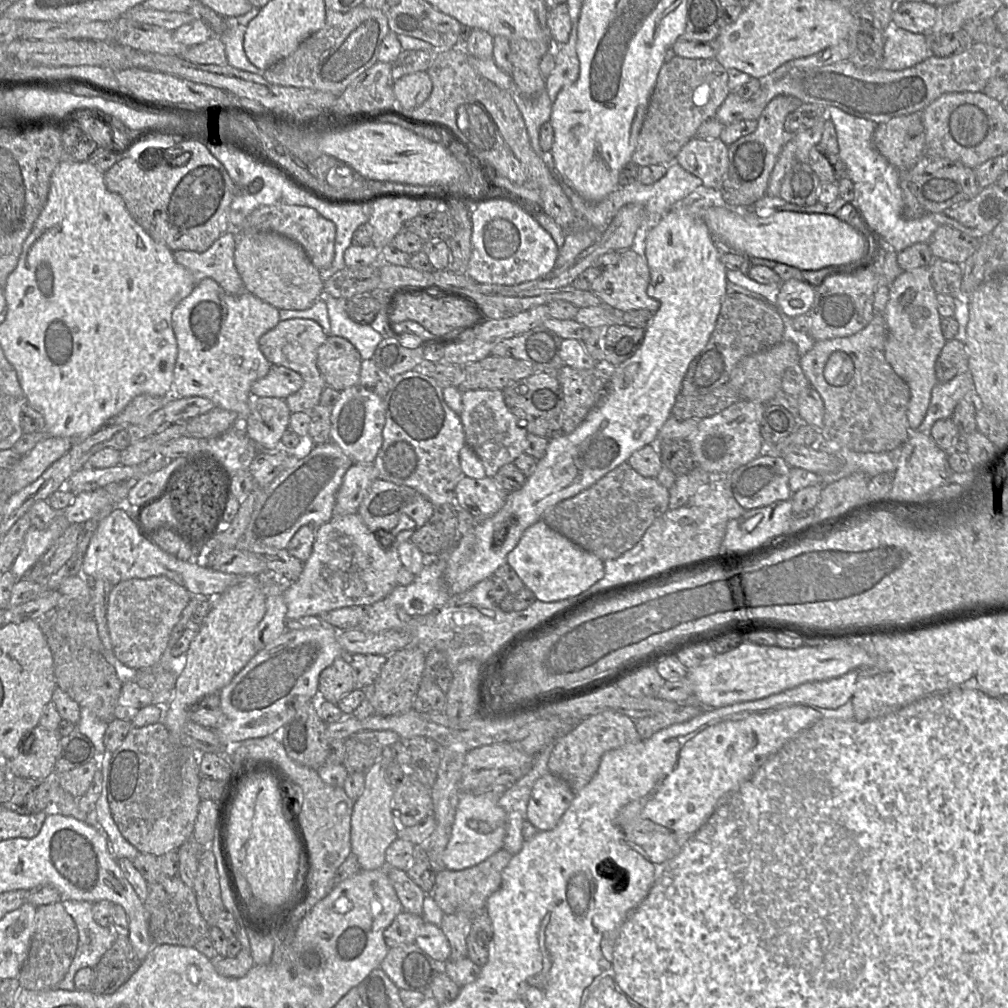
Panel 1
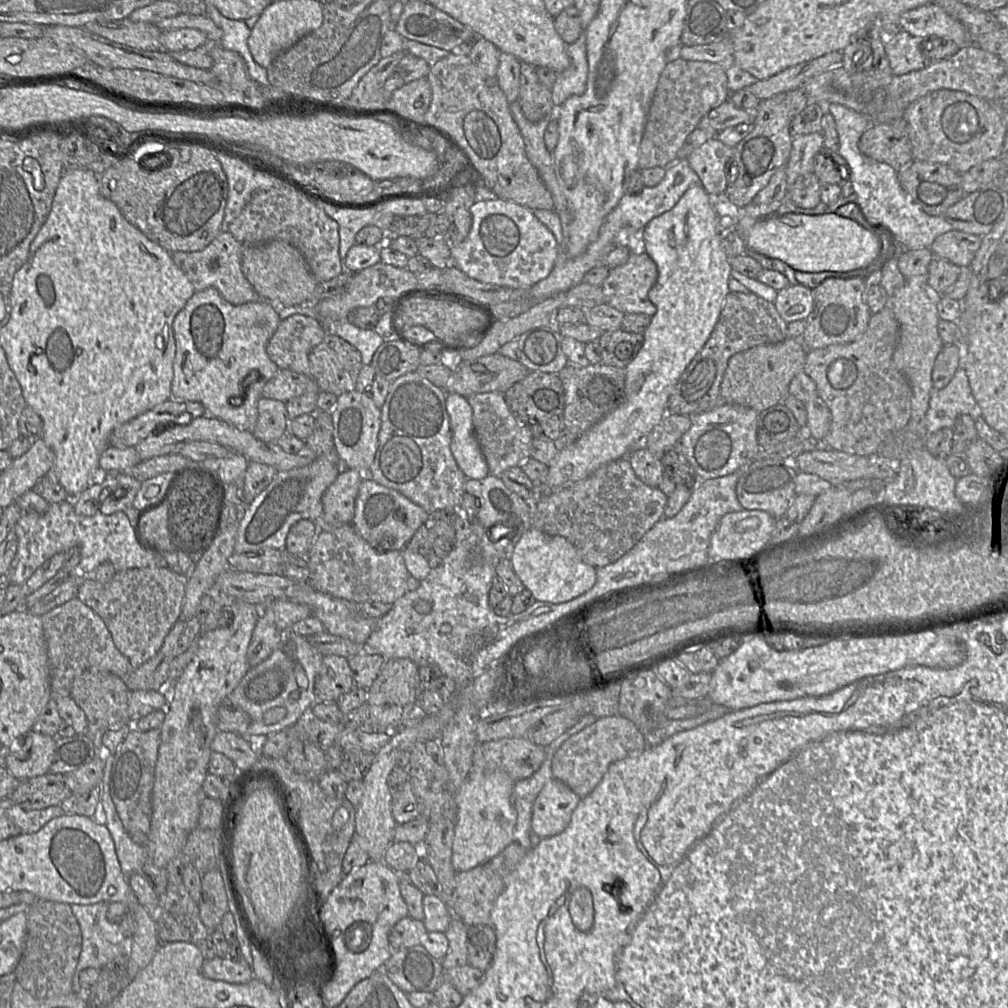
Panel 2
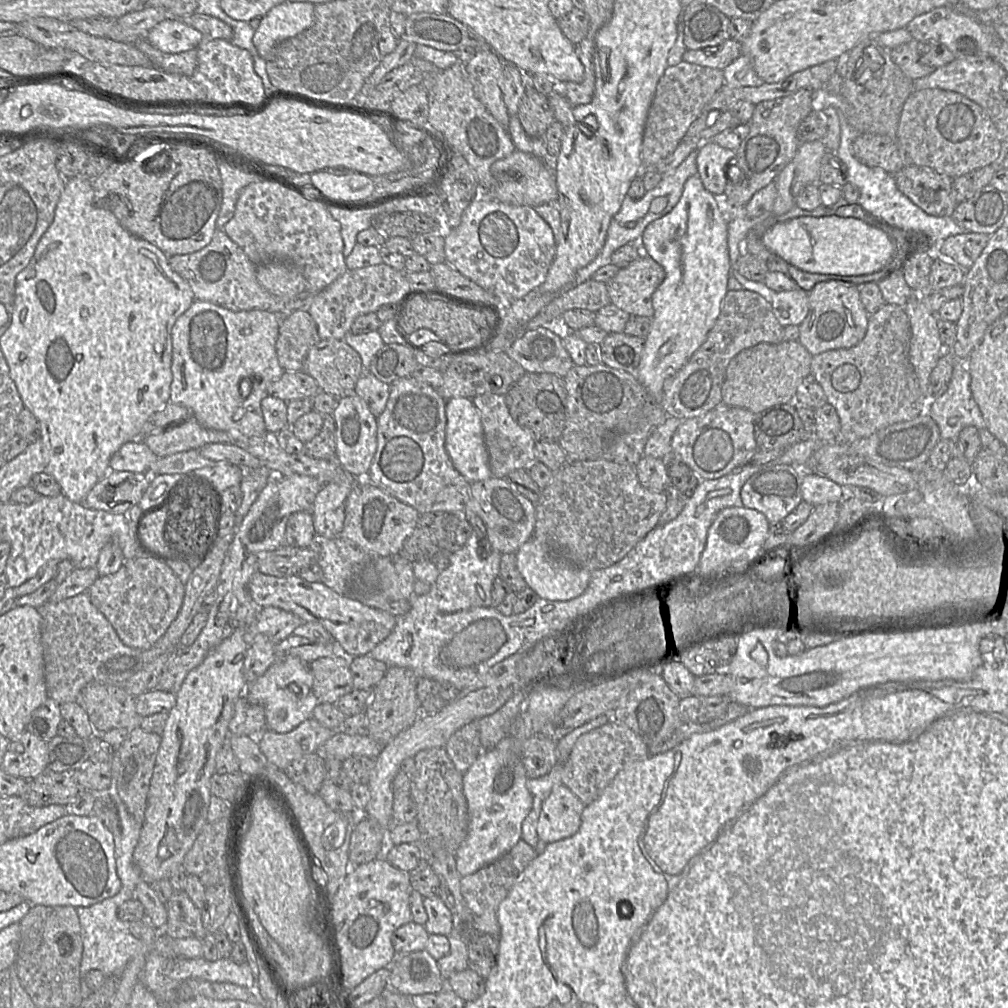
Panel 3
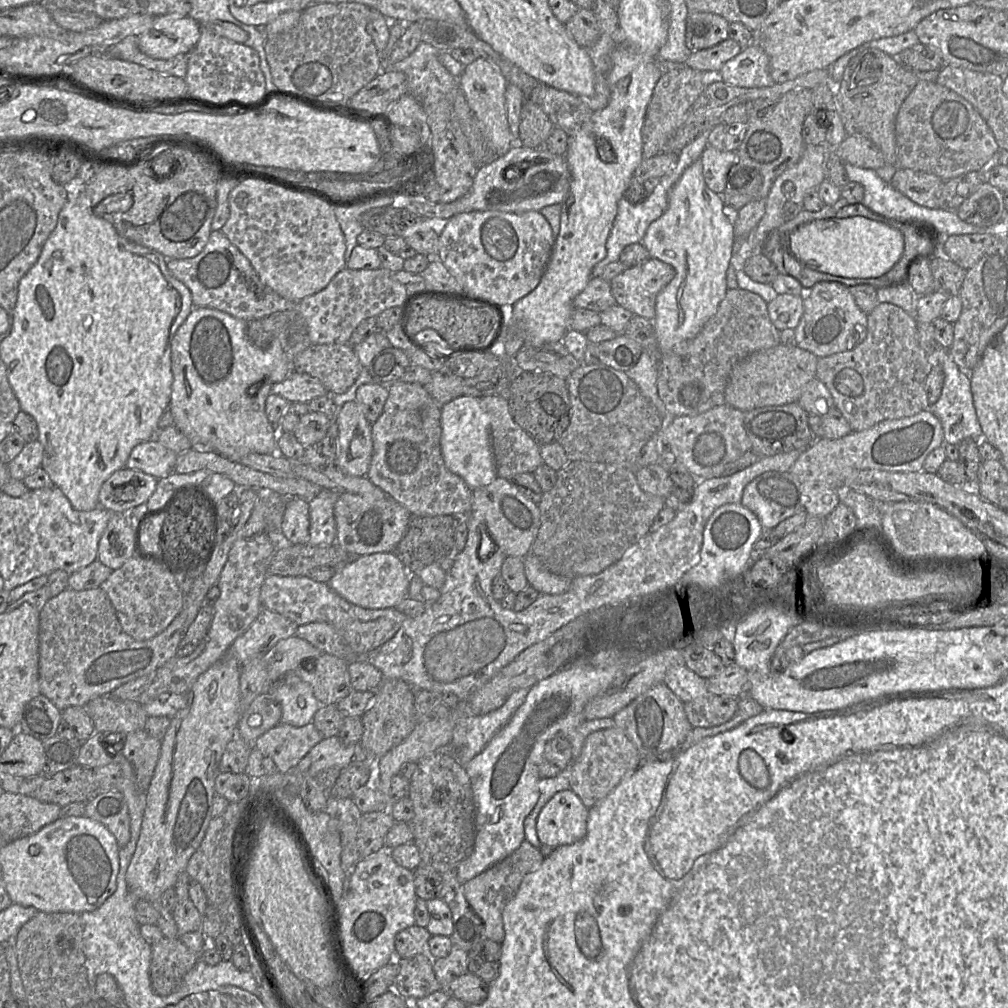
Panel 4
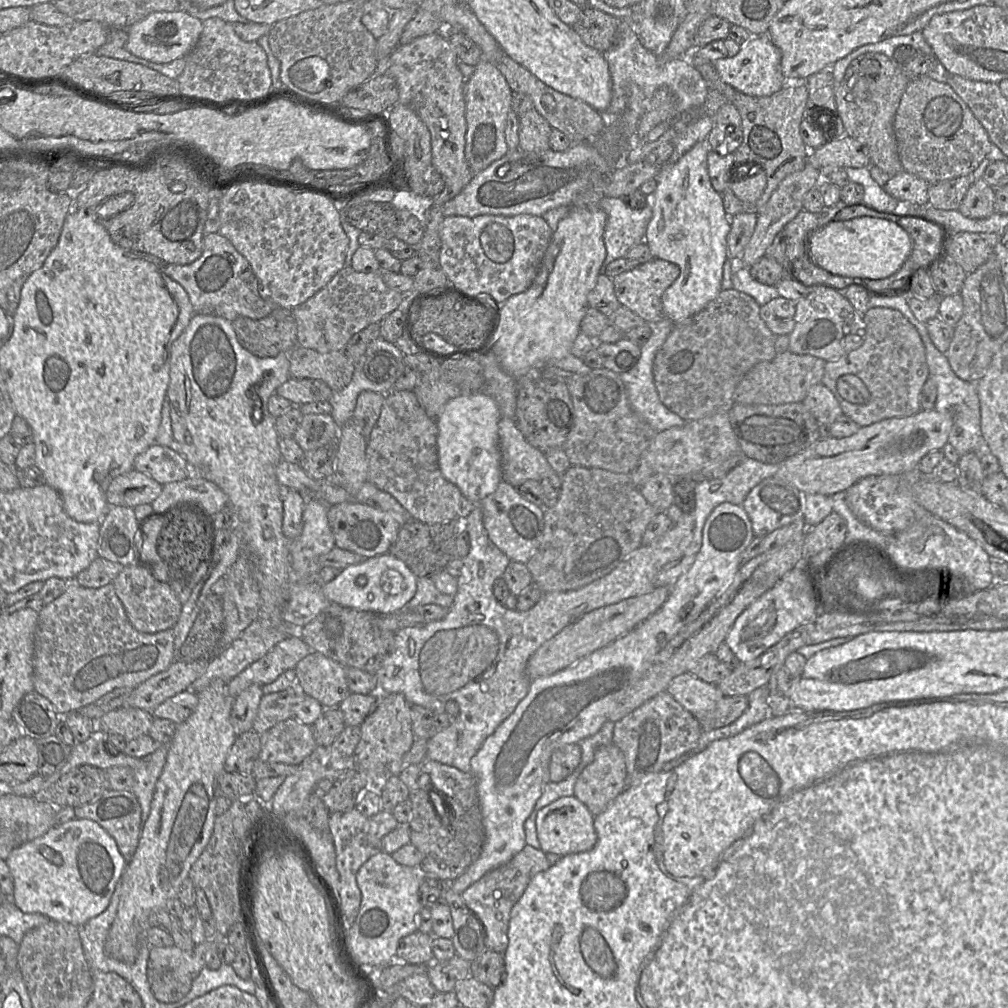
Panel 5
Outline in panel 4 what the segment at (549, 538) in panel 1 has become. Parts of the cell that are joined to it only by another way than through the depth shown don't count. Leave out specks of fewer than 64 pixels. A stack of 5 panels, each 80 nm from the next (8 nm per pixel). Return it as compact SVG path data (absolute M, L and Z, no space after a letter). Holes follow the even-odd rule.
M531 553L523 558L524 572L528 584L540 594L558 595L566 592L573 578L549 572Z

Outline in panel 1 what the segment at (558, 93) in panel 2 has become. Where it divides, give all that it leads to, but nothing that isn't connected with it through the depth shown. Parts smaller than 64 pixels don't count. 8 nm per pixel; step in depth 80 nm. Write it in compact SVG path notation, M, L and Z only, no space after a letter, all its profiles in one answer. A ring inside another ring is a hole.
M571 20L572 29L569 39L562 45L554 45L556 66L546 78L546 90L552 102L566 86L574 84L580 74L580 62L577 55L577 20Z

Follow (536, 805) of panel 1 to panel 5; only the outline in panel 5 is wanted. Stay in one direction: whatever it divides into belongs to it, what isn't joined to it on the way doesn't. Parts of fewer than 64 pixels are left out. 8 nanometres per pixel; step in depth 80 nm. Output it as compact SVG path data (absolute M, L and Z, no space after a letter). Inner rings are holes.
M575 796L559 798L542 808L536 818L537 837L544 853L560 856L592 850L598 841L594 817L589 809Z

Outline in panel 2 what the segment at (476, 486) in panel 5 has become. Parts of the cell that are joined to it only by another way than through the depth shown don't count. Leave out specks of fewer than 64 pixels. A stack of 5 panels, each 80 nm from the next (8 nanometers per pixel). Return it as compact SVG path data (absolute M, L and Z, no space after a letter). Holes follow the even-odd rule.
M446 394L446 409L450 419L452 455L467 479L483 479L489 468L473 428L473 410L464 396Z

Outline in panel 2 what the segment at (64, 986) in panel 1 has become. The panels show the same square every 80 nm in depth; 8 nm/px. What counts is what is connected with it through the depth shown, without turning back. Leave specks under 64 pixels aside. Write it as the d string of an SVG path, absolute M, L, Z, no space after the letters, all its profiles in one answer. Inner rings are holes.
M110 902L80 905L71 904L71 910L76 917L82 935L82 946L79 960L73 975L72 990L74 993L83 992L79 975L86 968L101 969L114 958L127 954L129 951L129 938L127 938L118 923L110 922L107 918L107 909Z

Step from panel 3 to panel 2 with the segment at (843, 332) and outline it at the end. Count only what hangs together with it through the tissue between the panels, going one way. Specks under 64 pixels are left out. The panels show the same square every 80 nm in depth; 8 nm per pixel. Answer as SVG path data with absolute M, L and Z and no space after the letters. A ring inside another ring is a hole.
M826 278L812 290L813 310L805 319L802 339L811 349L846 344L861 337L868 327L871 311L865 301L867 280L864 278Z

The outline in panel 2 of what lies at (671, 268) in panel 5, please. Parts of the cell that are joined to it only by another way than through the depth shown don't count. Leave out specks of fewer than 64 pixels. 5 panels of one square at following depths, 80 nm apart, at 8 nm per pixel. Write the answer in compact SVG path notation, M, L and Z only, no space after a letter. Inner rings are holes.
M641 240L641 249L637 248L637 245L634 243L629 243L628 246L631 249L628 260L622 265L611 268L607 278L601 285L605 303L624 314L643 313L652 317L656 313L657 308L650 301L648 293L658 277L657 266L643 250L643 240Z

